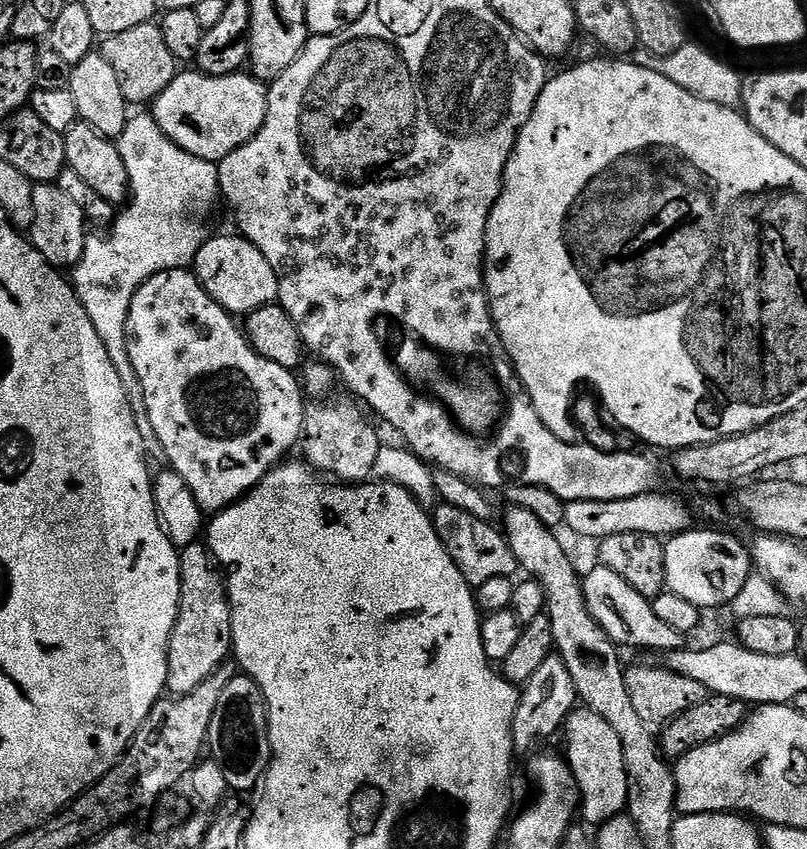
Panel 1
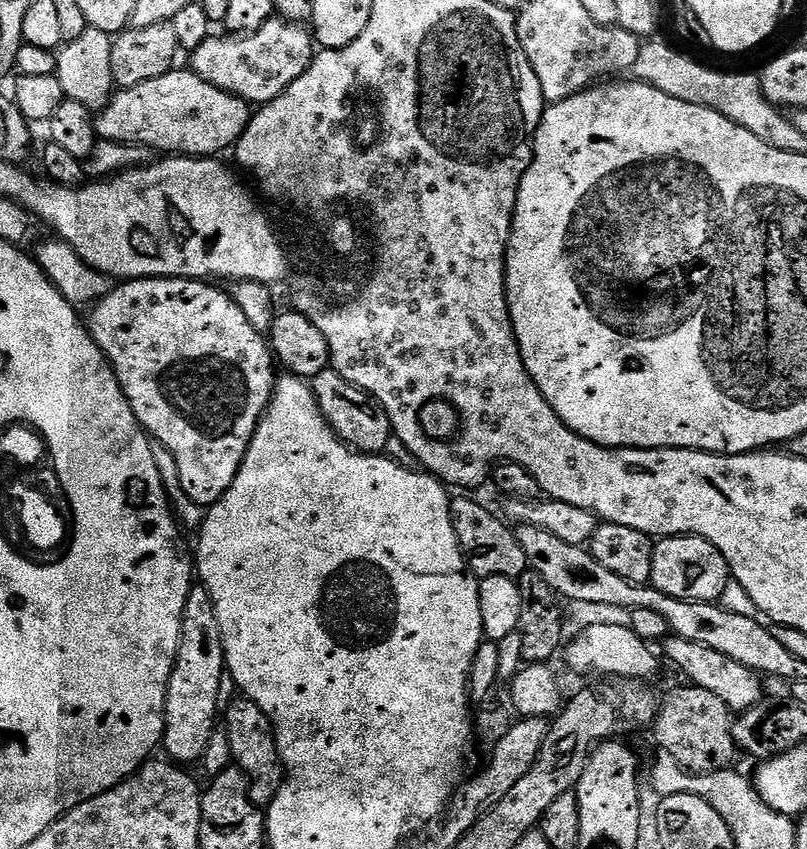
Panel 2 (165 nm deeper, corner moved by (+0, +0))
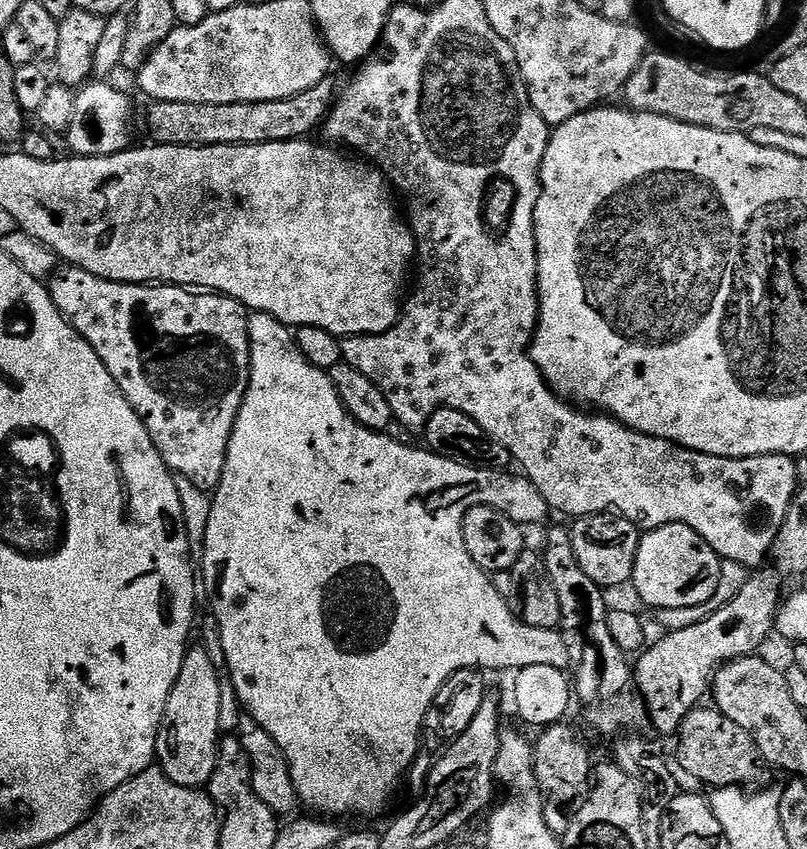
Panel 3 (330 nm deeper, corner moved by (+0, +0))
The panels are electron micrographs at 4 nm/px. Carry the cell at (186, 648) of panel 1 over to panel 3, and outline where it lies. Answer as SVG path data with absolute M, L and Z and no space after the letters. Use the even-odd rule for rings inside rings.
M189 647L182 670L178 670L178 682L174 682L174 690L170 690L156 739L158 766L178 786L203 789L216 769L216 754L222 739L218 728L221 675L221 669L216 669L206 649Z

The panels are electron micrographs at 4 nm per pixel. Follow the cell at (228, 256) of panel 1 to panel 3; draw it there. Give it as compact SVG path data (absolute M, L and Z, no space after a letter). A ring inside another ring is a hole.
M252 312L248 318L248 341L250 342L250 378L248 379L248 389L246 390L246 398L242 402L242 406L238 410L238 418L234 422L234 430L232 437L228 443L228 453L226 454L226 466L222 470L222 478L220 485L216 488L212 496L212 509L210 510L210 526L206 526L206 542L204 543L204 558L202 567L204 567L204 576L202 572L202 584L208 587L208 596L212 599L212 612L216 615L216 624L220 627L220 648L224 651L224 660L228 663L226 668L227 675L231 677L234 690L240 700L240 707L245 713L248 712L253 716L255 727L266 730L266 734L270 734L270 738L274 738L274 742L278 742L278 746L282 750L282 754L286 758L286 762L290 766L290 778L294 778L294 790L298 790L298 798L301 805L306 809L313 808L316 814L331 814L333 817L344 816L347 812L361 812L364 816L376 816L388 804L388 799L392 796L392 791L396 788L396 783L400 780L400 775L407 773L411 769L412 763L415 762L420 748L420 732L424 728L424 719L428 716L430 706L434 702L434 698L438 694L438 690L447 680L458 670L463 668L474 668L477 670L489 670L488 668L523 668L514 682L514 702L519 716L530 726L538 726L537 728L545 728L551 724L559 723L565 719L565 714L572 703L572 684L564 676L562 669L571 667L572 658L566 654L567 637L561 631L553 631L551 634L540 634L536 640L536 664L532 664L532 636L534 629L526 626L521 622L519 615L514 611L513 605L495 589L492 585L492 577L489 573L484 572L474 562L474 558L470 558L470 554L464 545L462 538L462 522L464 515L474 506L489 503L488 496L516 496L516 508L520 512L529 512L532 516L544 520L550 515L550 509L546 498L542 498L542 494L535 488L528 477L523 474L515 474L505 470L495 472L494 470L486 470L485 468L475 468L474 466L462 466L458 462L454 462L450 458L442 458L438 454L425 450L423 447L411 448L408 444L399 444L396 440L391 440L391 435L383 432L375 432L366 426L362 426L355 418L348 413L346 406L342 406L342 402L338 398L338 392L334 390L334 382L328 377L327 372L320 368L310 366L310 362L306 362L306 358L302 354L302 350L298 350L296 345L296 337L293 329L289 325L284 324L280 320L274 319L270 314L265 312Z

